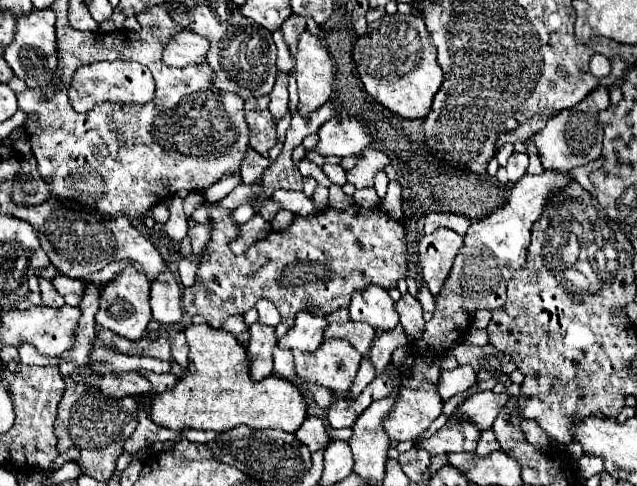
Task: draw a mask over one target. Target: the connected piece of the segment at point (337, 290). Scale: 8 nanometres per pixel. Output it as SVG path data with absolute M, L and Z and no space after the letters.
M219 202L207 204L209 218L205 224L211 226L211 240L199 256L197 278L191 288L183 290L183 308L189 316L203 316L211 328L221 328L223 322L233 314L245 314L261 298L271 300L287 326L295 324L295 312L301 308L311 308L321 314L333 314L337 308L347 308L351 294L377 284L385 290L397 288L397 280L407 274L405 260L405 226L385 214L381 208L361 208L357 204L347 210L327 208L315 216L295 216L291 226L279 232L267 234L263 240L251 244L241 256L235 256L229 248L229 242L239 236L239 224L233 220L233 212L223 208Z

